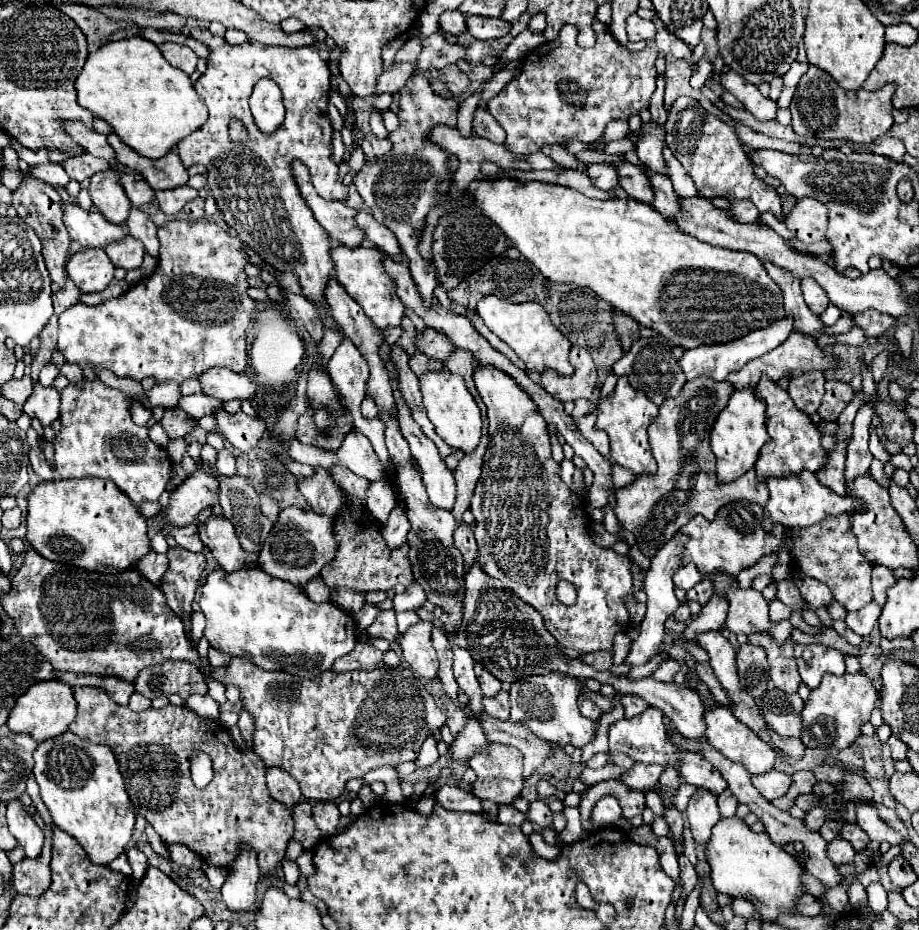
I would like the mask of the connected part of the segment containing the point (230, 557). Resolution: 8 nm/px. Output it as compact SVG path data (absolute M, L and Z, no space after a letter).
M211 515L209 521L199 527L199 537L211 549L223 571L235 571L257 565L259 555L245 553L245 549L241 549L233 523L227 519Z

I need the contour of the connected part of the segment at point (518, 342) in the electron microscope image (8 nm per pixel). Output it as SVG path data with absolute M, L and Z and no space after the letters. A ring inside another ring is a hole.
M489 295L477 303L475 311L483 319L483 323L521 357L521 361L527 365L529 371L543 373L545 369L553 369L565 377L573 373L573 367L569 363L571 343L551 323L549 313L539 303L517 303L517 305L513 305L513 303L507 303L505 299Z

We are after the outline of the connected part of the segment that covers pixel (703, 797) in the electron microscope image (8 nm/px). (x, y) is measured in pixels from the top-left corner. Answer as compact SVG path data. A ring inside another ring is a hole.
M697 789L695 795L689 799L687 817L689 817L693 839L699 845L707 845L711 837L711 829L721 819L717 809L717 797L707 789Z

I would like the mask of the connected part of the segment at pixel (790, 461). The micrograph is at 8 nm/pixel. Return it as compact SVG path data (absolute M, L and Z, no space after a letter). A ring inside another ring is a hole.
M761 377L761 381L757 383L757 397L767 401L767 431L771 435L769 443L763 445L759 459L755 463L755 471L757 475L763 477L789 477L789 475L797 475L805 469L809 471L819 471L825 461L827 461L827 453L821 447L821 431L819 427L809 419L807 413L801 413L795 405L793 399L789 397L789 393L785 389L781 389L775 381L769 381L769 377Z

